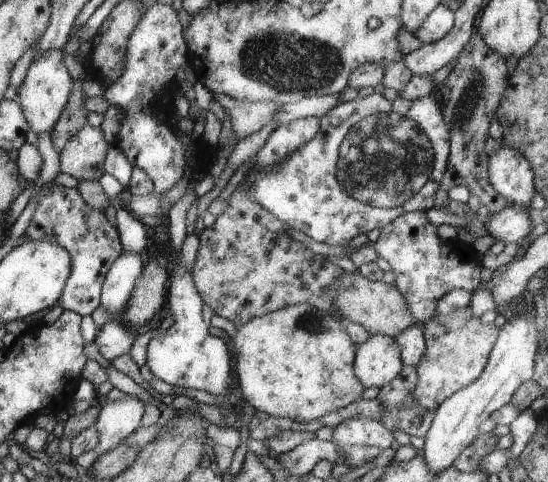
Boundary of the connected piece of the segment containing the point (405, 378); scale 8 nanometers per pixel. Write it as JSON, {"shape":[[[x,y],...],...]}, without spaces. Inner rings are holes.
{"shape":[[[404,366],[398,377],[380,388],[377,399],[381,401],[381,405],[385,409],[380,421],[386,429],[393,433],[401,430],[409,436],[423,438],[432,425],[434,412],[423,409],[413,399],[417,379],[419,377],[414,367]],[[415,417],[421,417],[421,422],[413,423]]]}

